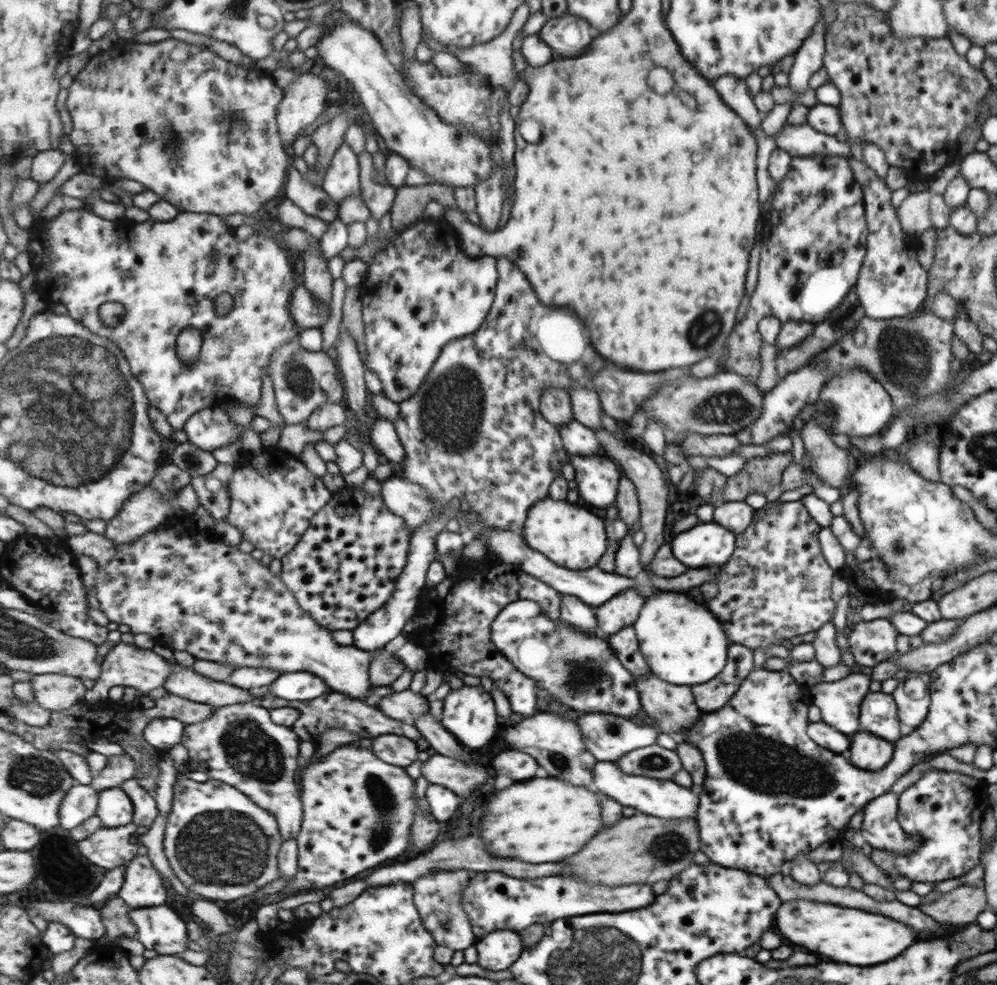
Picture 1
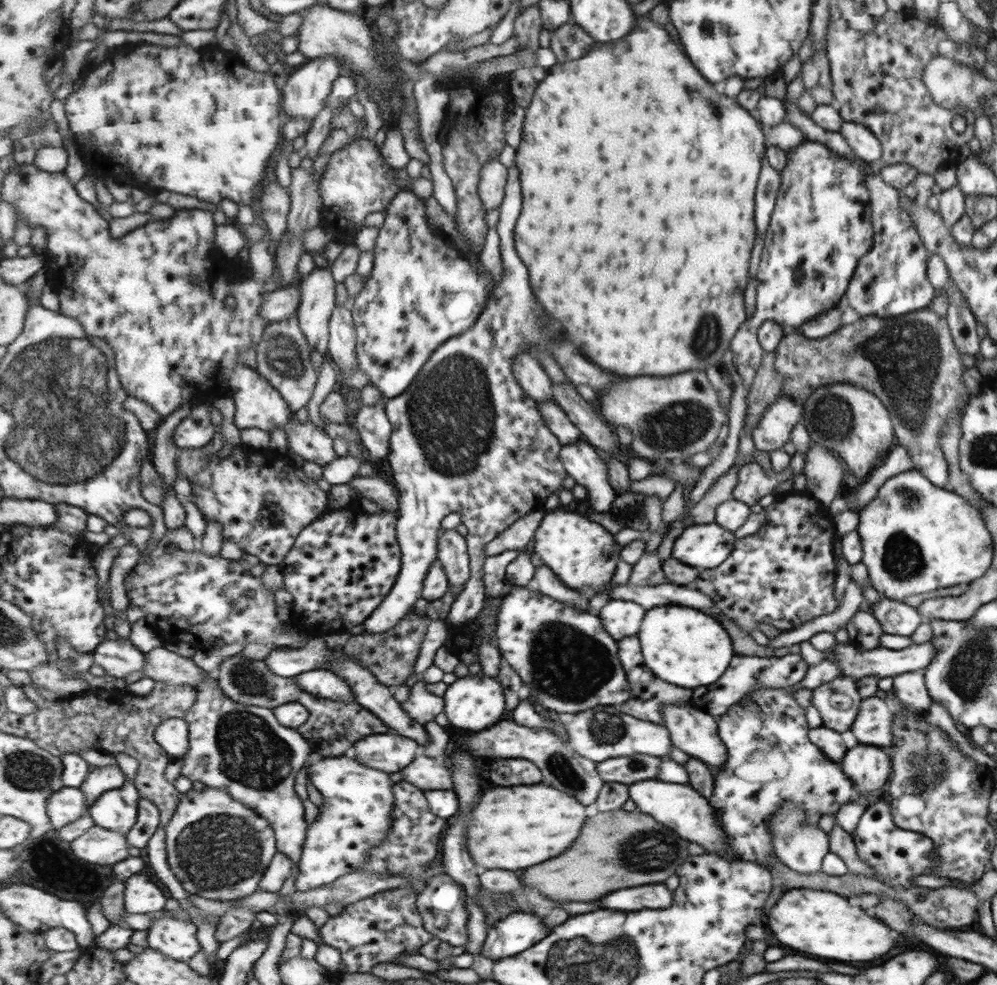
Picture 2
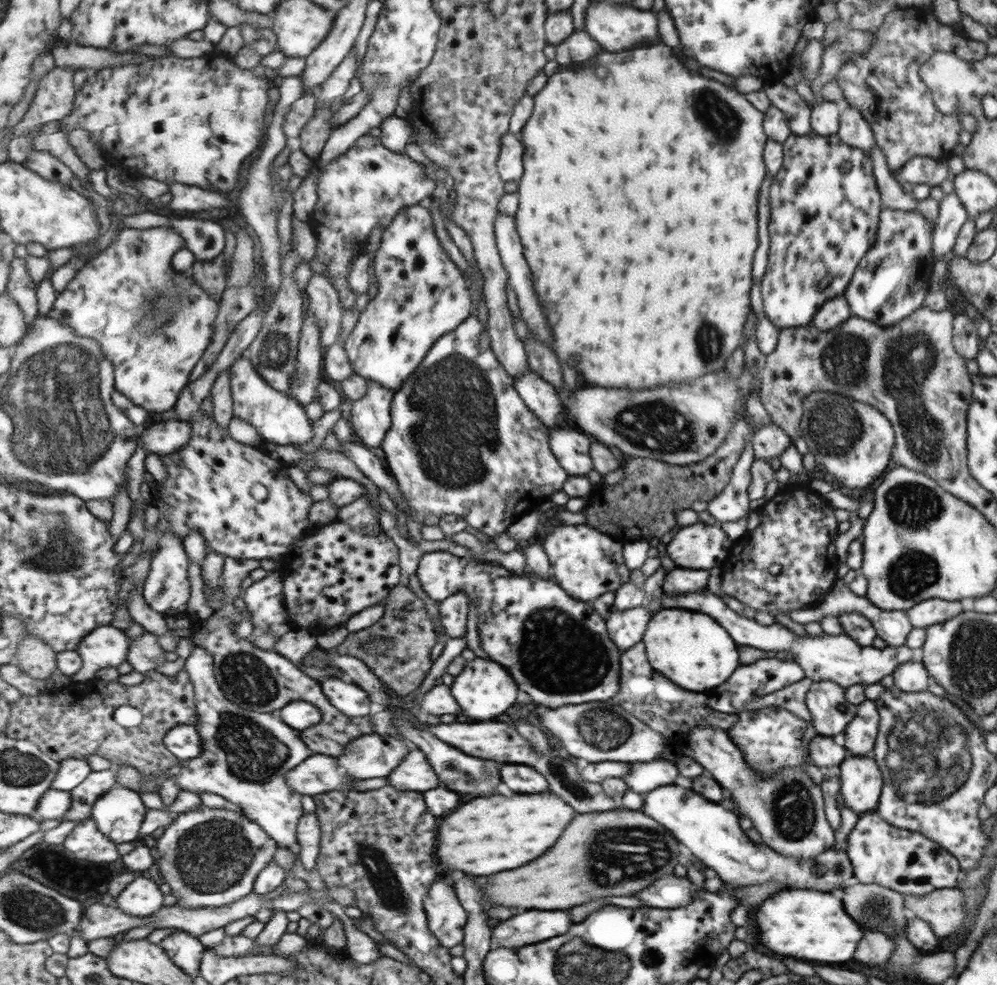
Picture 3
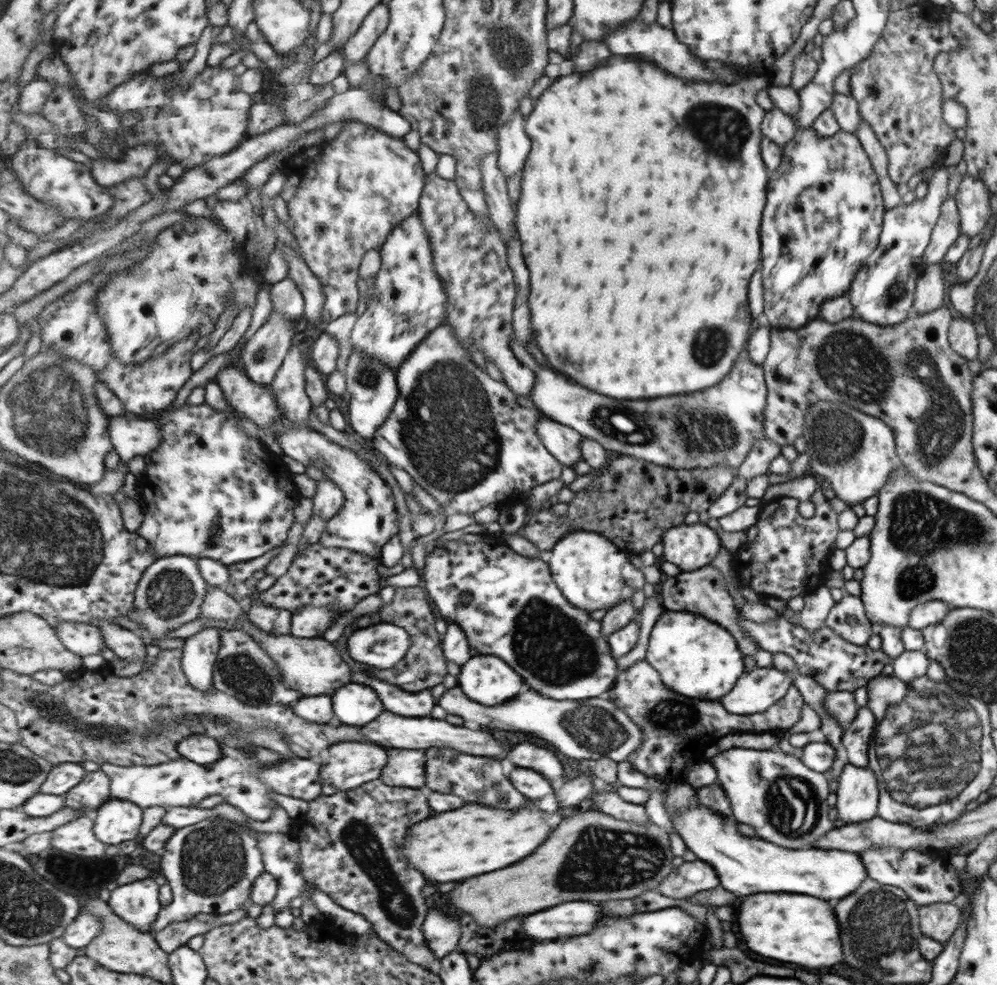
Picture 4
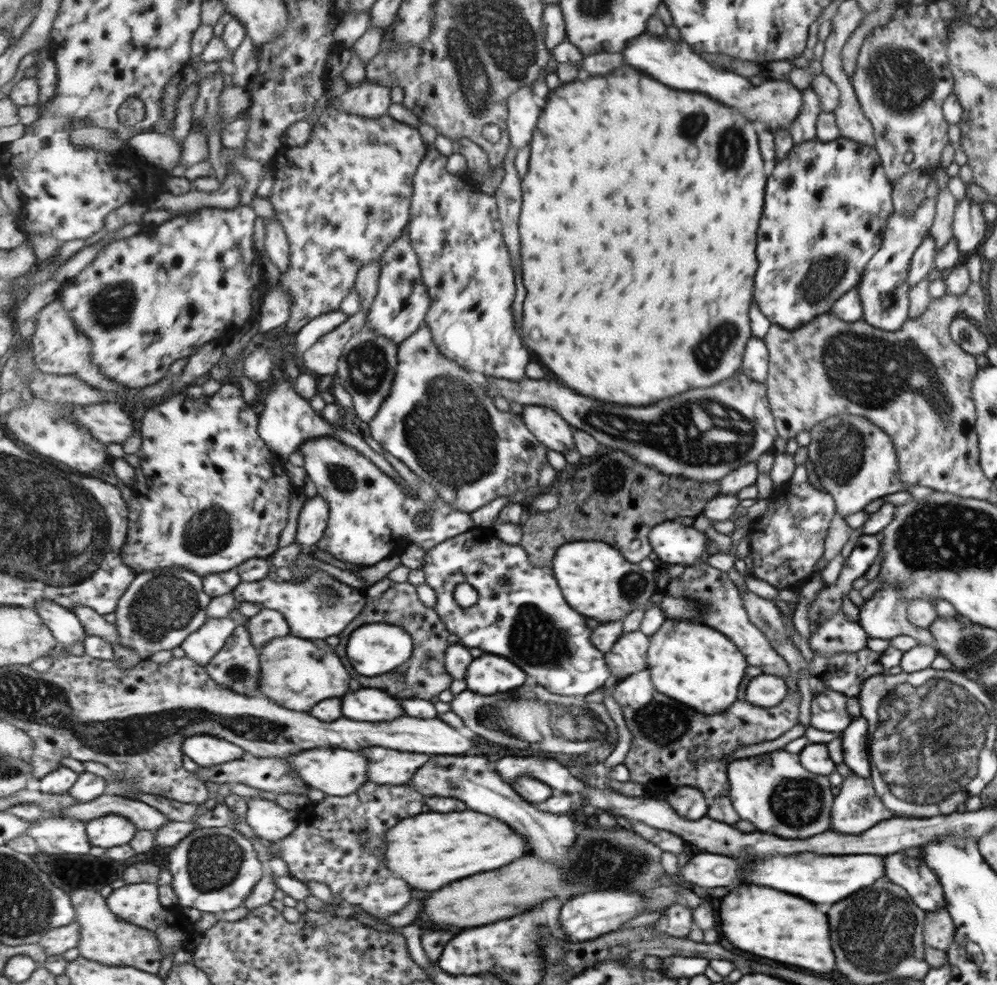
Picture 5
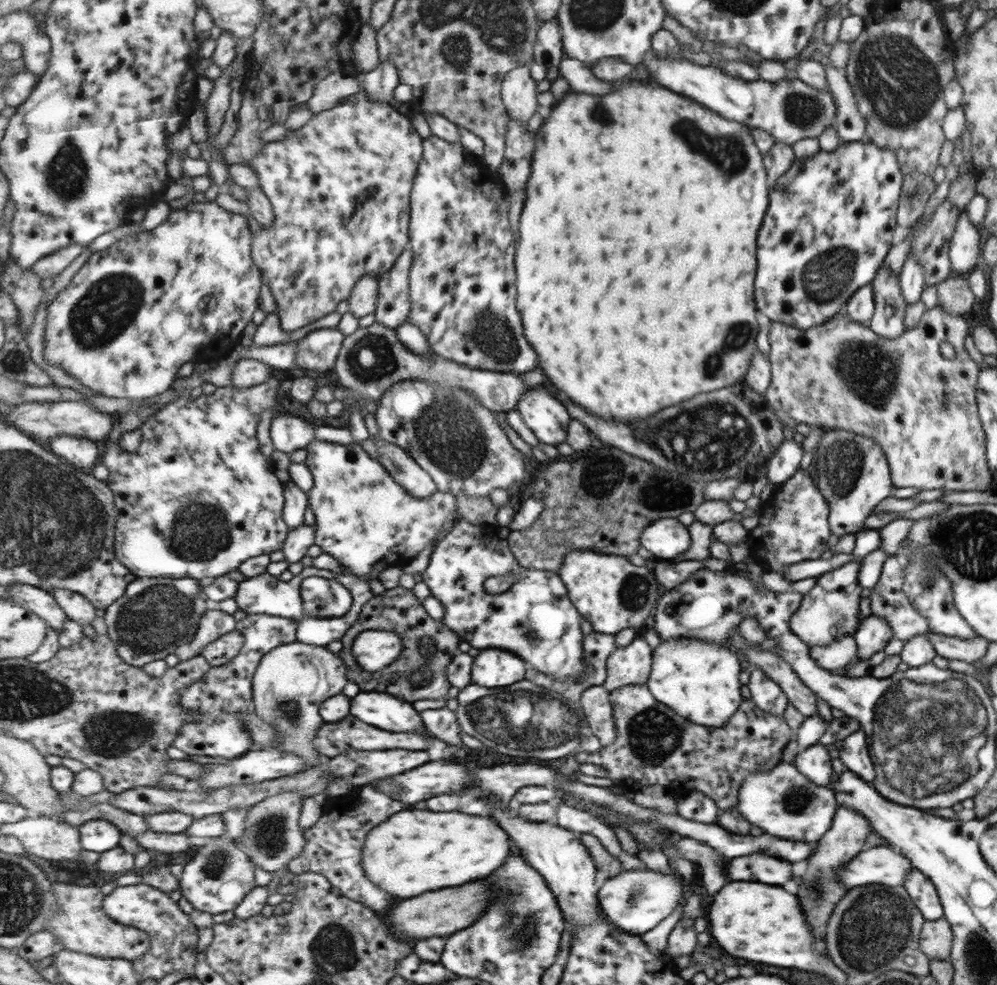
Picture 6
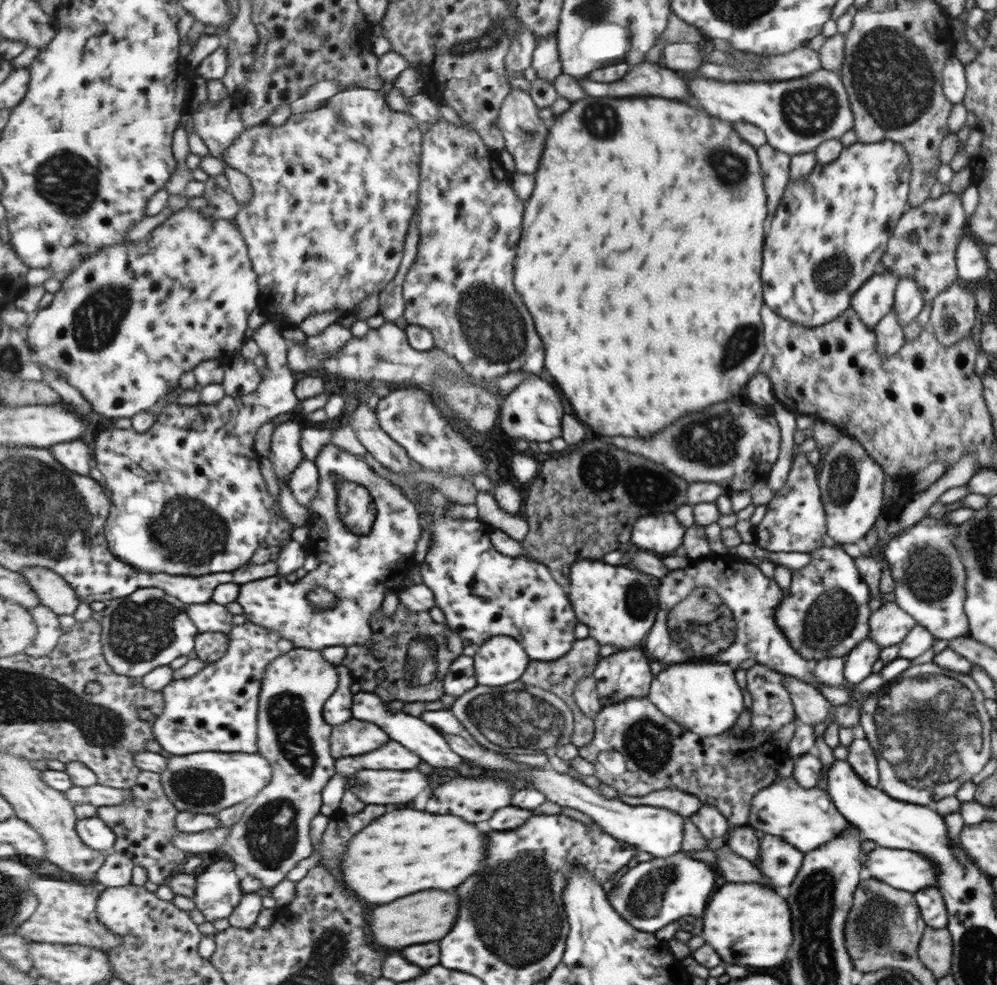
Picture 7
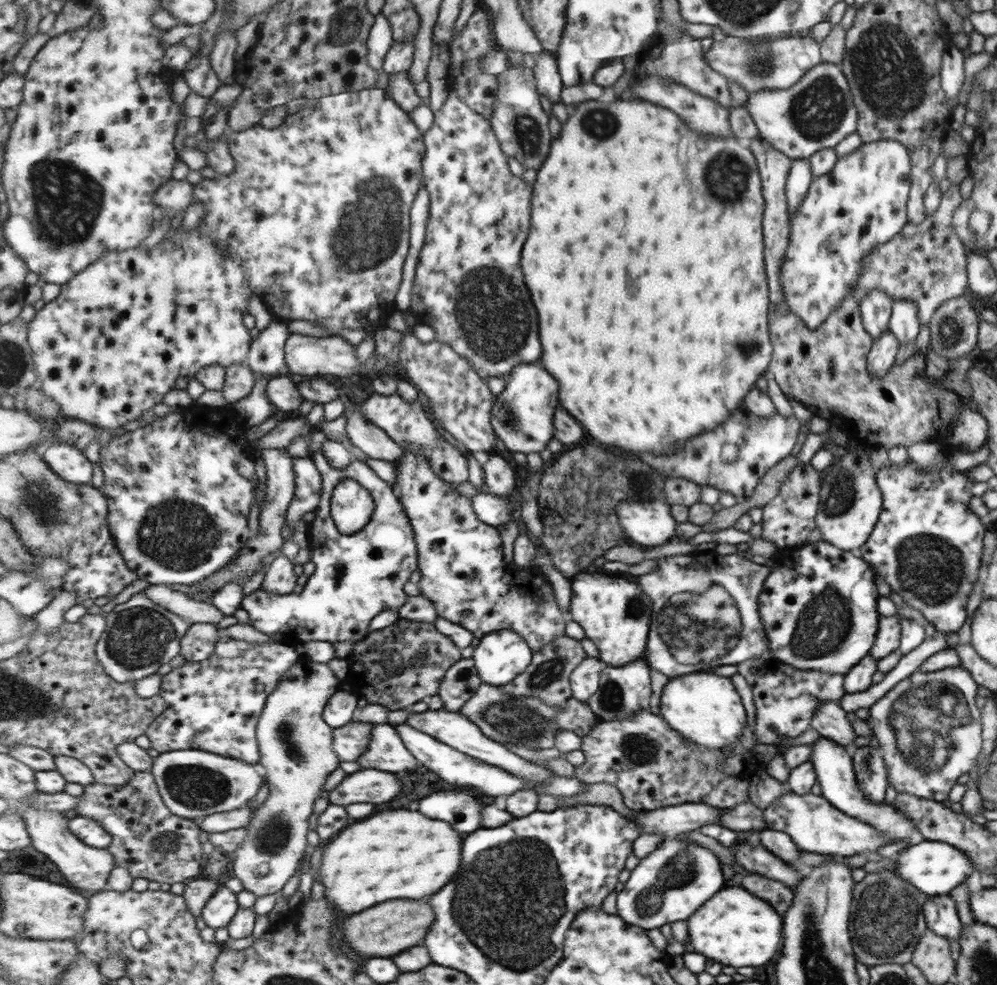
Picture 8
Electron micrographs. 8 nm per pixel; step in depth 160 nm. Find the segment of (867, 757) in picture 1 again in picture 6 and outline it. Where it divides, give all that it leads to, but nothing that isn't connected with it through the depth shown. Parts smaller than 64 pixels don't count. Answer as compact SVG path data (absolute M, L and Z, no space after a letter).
M844 805L839 806L834 812L833 823L822 838L809 843L809 846L813 846L813 854L807 858L805 870L809 872L803 872L803 880L807 880L807 884L801 884L795 890L795 896L803 900L803 908L807 908L807 920L811 920L811 928L815 928L815 936L819 936L819 940L825 940L827 920L833 914L835 904L846 895L847 890L843 883L840 883L837 872L844 863L849 863L859 855L863 840L869 833L871 833L869 820L866 820L857 809Z

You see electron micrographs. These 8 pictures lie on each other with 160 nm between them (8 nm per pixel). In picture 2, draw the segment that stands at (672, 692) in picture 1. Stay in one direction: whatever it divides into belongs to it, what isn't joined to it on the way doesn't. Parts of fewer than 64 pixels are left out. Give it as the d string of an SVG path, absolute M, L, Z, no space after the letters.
M683 704L662 705L663 727L667 730L671 746L677 748L688 757L698 758L712 770L720 768L726 759L726 746L722 744L721 737L718 736L718 724L714 717L702 712L699 708L683 706Z

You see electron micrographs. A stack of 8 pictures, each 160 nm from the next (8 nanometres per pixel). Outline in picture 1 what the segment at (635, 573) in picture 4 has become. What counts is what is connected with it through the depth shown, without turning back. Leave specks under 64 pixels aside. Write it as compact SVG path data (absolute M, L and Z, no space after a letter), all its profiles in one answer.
M547 497L534 504L527 518L521 532L528 545L546 554L559 566L571 570L587 570L596 567L607 554L610 542L606 533L606 521L595 516L589 509L580 508L576 503L569 503L567 499L557 501Z

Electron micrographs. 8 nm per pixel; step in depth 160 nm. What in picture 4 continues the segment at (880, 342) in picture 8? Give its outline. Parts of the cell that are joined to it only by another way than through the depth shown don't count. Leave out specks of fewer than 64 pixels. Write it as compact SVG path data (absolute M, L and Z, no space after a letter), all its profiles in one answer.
M935 166L932 175L925 180L927 192L912 203L886 209L882 216L882 231L876 247L859 266L853 281L845 292L852 315L857 319L879 326L893 326L913 313L914 288L926 268L923 262L931 228L941 216L941 206L947 195L948 174L945 166Z

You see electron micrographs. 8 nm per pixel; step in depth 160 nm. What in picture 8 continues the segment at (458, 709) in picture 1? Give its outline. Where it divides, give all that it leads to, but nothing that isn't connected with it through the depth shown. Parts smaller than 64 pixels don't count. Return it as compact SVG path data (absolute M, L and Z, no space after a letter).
M511 629L490 632L480 639L472 657L484 683L503 686L522 675L534 658L534 649Z

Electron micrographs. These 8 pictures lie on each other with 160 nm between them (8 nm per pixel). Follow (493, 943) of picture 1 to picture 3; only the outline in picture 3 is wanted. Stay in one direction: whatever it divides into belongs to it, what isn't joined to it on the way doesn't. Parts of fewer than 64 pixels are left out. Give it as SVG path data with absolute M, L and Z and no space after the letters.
M529 910L507 922L497 924L492 936L499 946L505 948L521 948L529 944L537 944L561 934L567 934L573 926L573 918L569 912L543 912L543 910Z

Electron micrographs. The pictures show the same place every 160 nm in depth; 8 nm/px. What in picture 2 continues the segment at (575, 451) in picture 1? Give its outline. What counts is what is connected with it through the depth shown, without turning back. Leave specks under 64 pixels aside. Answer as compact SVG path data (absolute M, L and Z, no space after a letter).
M555 401L538 402L538 407L541 409L546 423L555 436L558 436L558 439L562 441L563 446L585 439L581 429L573 424L570 416L559 403Z

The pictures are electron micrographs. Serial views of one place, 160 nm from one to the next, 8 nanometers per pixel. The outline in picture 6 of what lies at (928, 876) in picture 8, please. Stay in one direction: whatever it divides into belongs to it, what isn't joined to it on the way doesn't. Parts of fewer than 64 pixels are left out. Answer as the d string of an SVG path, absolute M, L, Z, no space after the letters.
M878 846L859 852L855 859L843 864L838 870L838 879L845 888L855 888L866 884L879 884L885 886L902 886L908 872L912 869L910 861L891 847Z

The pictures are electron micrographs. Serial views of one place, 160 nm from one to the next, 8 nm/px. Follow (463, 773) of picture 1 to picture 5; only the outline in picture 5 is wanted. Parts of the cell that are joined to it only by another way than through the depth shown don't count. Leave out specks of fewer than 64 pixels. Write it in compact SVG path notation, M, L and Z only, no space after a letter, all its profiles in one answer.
M370 747L361 750L369 758L369 781L379 785L409 784L415 772L431 758L427 754L399 752L391 748Z

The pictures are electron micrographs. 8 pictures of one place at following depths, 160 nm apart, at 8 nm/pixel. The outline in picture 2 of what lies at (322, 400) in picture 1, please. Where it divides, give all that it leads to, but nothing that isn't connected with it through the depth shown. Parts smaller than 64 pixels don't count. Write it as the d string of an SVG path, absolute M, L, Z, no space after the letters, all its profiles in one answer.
M295 316L270 323L257 348L259 372L265 377L265 382L273 386L277 396L289 403L293 412L297 412L309 404L309 400L313 398L315 386L317 386L319 373L311 362L311 350L310 341L307 340L306 333L303 332L301 324Z

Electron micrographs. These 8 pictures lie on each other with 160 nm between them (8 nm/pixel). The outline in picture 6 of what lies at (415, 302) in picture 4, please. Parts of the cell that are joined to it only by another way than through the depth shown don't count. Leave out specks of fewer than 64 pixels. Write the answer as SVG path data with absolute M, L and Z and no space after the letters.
M409 246L388 275L379 279L379 304L375 322L395 330L409 322L411 308L414 307L410 291L414 258L414 252Z

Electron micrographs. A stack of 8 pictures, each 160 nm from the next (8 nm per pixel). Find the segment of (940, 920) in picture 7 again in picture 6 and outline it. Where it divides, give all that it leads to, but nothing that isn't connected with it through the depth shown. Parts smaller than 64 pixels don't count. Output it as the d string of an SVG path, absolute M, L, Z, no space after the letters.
M912 868L904 879L902 887L925 920L937 920L942 917L942 906L938 901L936 890L924 874Z

